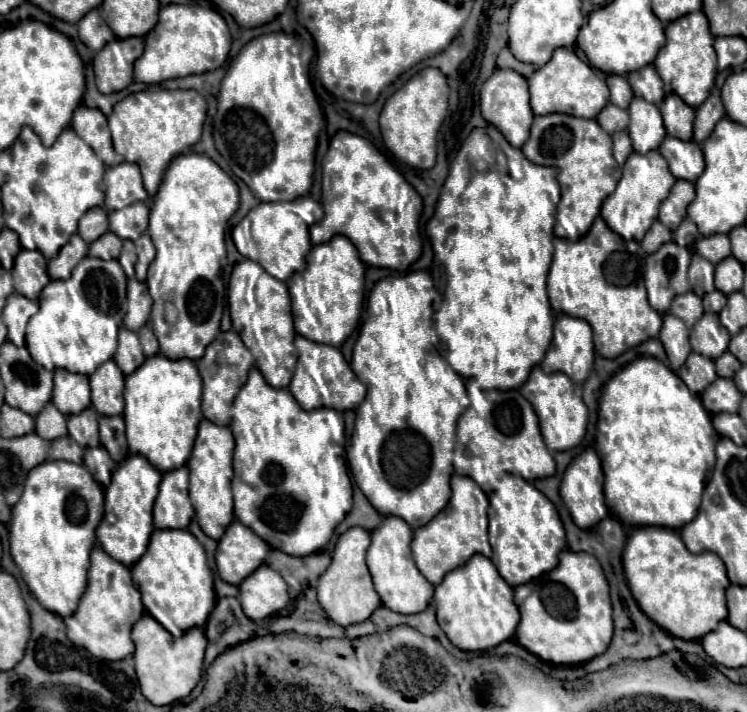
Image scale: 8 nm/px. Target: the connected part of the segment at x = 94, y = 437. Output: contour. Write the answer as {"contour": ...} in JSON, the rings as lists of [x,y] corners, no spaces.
{"contour":[[[92,408],[76,416],[68,416],[68,434],[82,446],[82,448],[96,448],[100,446],[98,440],[98,414]]]}

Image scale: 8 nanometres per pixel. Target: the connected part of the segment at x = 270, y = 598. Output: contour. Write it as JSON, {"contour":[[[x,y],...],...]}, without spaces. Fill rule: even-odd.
{"contour":[[[268,564],[260,566],[238,588],[238,600],[250,620],[264,620],[288,604],[288,584]]]}

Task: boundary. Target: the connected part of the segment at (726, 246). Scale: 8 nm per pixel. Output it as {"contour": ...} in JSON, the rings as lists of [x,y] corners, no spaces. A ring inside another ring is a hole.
{"contour":[[[712,234],[712,236],[700,238],[696,242],[696,252],[708,262],[718,264],[720,260],[730,256],[730,240],[726,234]]]}

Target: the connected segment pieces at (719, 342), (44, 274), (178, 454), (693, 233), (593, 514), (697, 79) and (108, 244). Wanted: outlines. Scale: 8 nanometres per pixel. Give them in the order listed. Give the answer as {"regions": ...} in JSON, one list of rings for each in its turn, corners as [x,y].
{"regions":[[[[712,312],[704,314],[700,322],[696,322],[696,326],[692,326],[690,330],[692,350],[712,360],[728,350],[728,342],[730,342],[728,330],[722,326],[718,314]]],[[[20,250],[12,268],[16,292],[30,300],[36,300],[42,288],[50,282],[46,266],[48,260],[38,250]]],[[[160,354],[146,358],[140,370],[126,376],[124,422],[130,452],[148,458],[160,472],[184,466],[194,446],[198,422],[202,420],[200,398],[202,378],[192,360],[170,360]]],[[[684,218],[684,222],[678,226],[678,230],[674,232],[674,242],[678,246],[692,246],[692,242],[698,238],[698,230],[696,224],[690,218]]],[[[592,448],[582,452],[578,458],[574,458],[574,462],[564,472],[564,478],[562,478],[562,484],[560,484],[560,496],[562,496],[562,500],[568,508],[574,524],[582,530],[588,530],[588,528],[596,526],[604,516],[608,516],[602,484],[604,484],[602,466],[600,466],[600,460],[598,460],[598,456]]],[[[700,10],[686,14],[684,18],[678,18],[666,26],[666,42],[654,60],[656,72],[660,78],[664,78],[666,94],[678,94],[692,108],[698,108],[708,98],[716,78],[716,52],[712,44],[714,36],[708,28],[706,16]]],[[[112,232],[102,234],[96,242],[90,244],[90,256],[102,260],[116,260],[120,256],[120,250],[122,250],[122,240]]]]}

